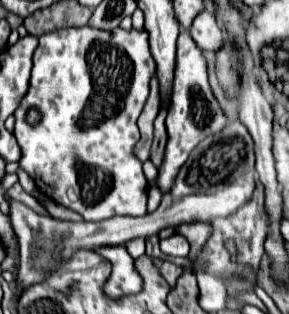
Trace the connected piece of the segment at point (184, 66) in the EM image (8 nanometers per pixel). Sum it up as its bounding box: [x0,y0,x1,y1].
[158,30,228,194]

